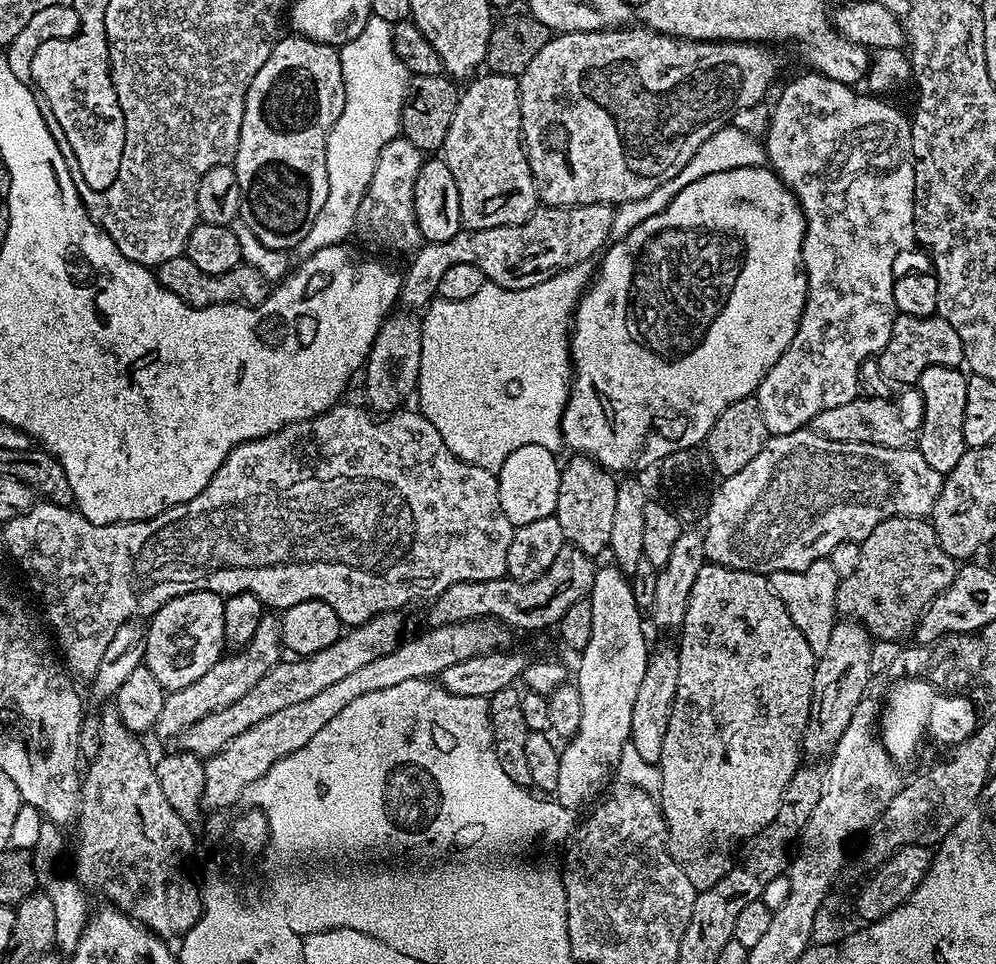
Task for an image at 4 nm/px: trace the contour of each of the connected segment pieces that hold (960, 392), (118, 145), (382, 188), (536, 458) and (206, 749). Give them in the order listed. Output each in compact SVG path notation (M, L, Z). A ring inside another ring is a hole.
M930 366L922 370L918 381L920 396L924 399L924 421L920 424L920 444L918 450L932 469L946 474L954 470L958 458L965 452L962 438L962 418L966 414L966 386L968 376L960 368L950 366Z
M85 19L76 35L42 42L32 59L30 80L42 101L44 121L48 124L54 142L58 142L62 158L66 158L66 166L81 193L107 193L120 172L122 150L126 142L126 122L122 118L122 106L118 106L118 94L112 85L112 69L108 63L108 35L104 33L103 23L99 19Z
M397 134L390 142L386 142L386 146L382 146L378 162L374 166L374 178L370 178L370 186L366 186L362 202L358 202L355 239L360 239L366 247L377 248L380 252L415 253L422 243L422 237L412 199L414 182L425 159L425 153L402 134Z
M531 444L514 450L502 462L498 470L498 498L500 508L513 526L538 522L538 518L553 515L558 502L558 482L560 481L561 461L557 453L546 450L546 446Z
M396 610L383 612L373 620L367 620L364 624L357 624L351 630L345 631L340 639L326 646L326 650L318 650L318 654L288 658L275 664L249 692L242 694L242 698L230 702L225 708L206 714L206 718L198 718L198 722L184 729L178 737L179 747L201 758L218 754L218 750L222 750L226 742L238 738L238 734L250 730L250 726L262 722L262 718L282 710L282 706L294 706L294 702L306 702L306 698L314 698L318 690L326 690L326 686L346 678L346 674L366 666L366 662L374 662L374 658L390 654L390 650L394 650L402 643L400 631L404 628L404 620L400 616L401 613Z

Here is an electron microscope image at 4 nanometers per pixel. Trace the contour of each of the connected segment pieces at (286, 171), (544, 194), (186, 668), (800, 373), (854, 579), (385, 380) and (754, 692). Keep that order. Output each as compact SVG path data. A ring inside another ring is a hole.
M288 34L288 37L277 39L272 46L270 58L262 62L262 70L254 74L250 86L246 90L244 99L244 113L242 114L242 124L240 126L240 137L238 138L238 148L234 167L238 180L238 190L240 191L240 215L239 223L244 223L248 227L248 232L264 248L273 248L280 252L283 248L299 249L302 238L310 234L310 226L314 226L314 218L318 218L318 210L322 210L326 203L328 193L328 175L326 174L326 146L328 145L328 132L338 122L342 114L344 105L344 79L342 78L342 66L340 65L340 53L333 45L319 44L316 40L307 40L305 36Z
M625 26L606 32L564 32L553 35L534 62L526 66L526 70L518 78L520 86L520 130L522 143L528 153L528 164L532 167L532 175L538 185L538 200L541 205L550 208L576 208L579 204L610 204L619 206L646 198L650 190L662 186L662 182L670 182L690 158L720 128L729 123L730 117L739 108L749 108L761 103L776 76L776 56L771 47L760 42L741 42L739 40L690 40L678 36L667 36L647 26Z
M191 592L166 602L146 624L144 664L165 690L175 690L198 682L225 649L222 630L224 597L217 592Z
M809 71L808 76L800 76L797 80L792 80L784 88L784 93L781 94L777 100L774 100L774 107L772 109L772 120L768 123L768 130L766 133L766 160L773 172L783 180L784 185L796 195L796 199L800 202L800 209L804 211L804 221L808 223L808 228L804 232L804 245L802 246L802 256L804 258L804 272L808 275L808 297L806 298L806 306L804 313L800 319L798 330L794 334L794 342L790 342L790 346L786 346L786 350L782 354L782 358L778 358L778 362L774 362L774 366L766 374L766 378L761 382L760 387L756 389L754 398L758 402L758 406L762 410L762 422L766 422L766 430L773 436L781 436L782 434L790 434L797 432L799 428L806 428L811 425L812 420L818 414L822 414L822 410L830 410L830 406L838 406L842 402L850 402L856 399L860 388L860 367L864 364L864 359L867 356L875 357L886 346L886 342L890 338L890 330L892 323L896 321L897 311L896 303L894 302L894 282L898 275L896 269L896 259L899 258L900 252L904 252L908 247L913 247L916 244L916 231L914 230L914 154L912 153L912 124L895 108L892 104L887 104L887 99L881 98L876 94L865 94L863 91L857 90L851 84L843 84L829 76L822 76L818 72Z
M891 516L865 540L859 541L864 560L859 560L860 572L842 580L836 591L836 611L841 617L855 618L872 633L876 640L899 641L915 629L924 611L954 582L958 571L957 561L950 554L938 550L932 536L916 536L919 516ZM908 524L908 532L904 532ZM880 548L880 552L876 552ZM892 548L892 552L884 552Z
M393 310L385 316L374 346L370 350L362 369L364 388L368 391L367 407L376 414L397 411L408 395L417 391L422 366L422 326L421 317L412 310Z
M704 563L698 570L698 578L694 582L694 590L690 590L690 602L686 606L686 618L678 629L678 682L677 693L672 702L669 724L665 737L662 738L661 758L658 767L662 776L661 796L658 799L660 812L668 827L668 853L682 866L682 874L690 878L690 882L698 890L714 886L732 869L734 857L745 840L758 834L778 814L778 806L782 802L782 794L796 772L802 760L802 741L808 725L808 715L812 705L812 687L814 686L814 670L817 656L810 650L810 642L802 638L802 630L790 622L790 614L786 614L786 606L772 592L768 584L768 576L759 572L743 572L726 566Z

